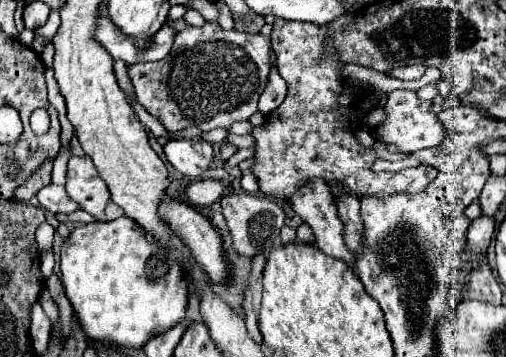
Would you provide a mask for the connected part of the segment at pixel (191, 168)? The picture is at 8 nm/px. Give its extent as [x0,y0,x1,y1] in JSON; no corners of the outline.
[164,140,214,178]

